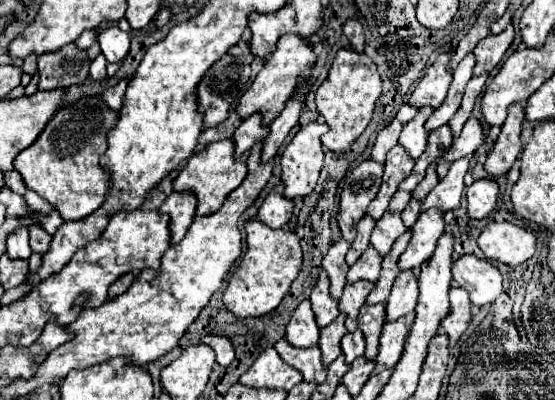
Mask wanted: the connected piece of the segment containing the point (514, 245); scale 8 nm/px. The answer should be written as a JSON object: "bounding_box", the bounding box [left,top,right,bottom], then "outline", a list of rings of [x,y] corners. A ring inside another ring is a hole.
{"bounding_box":[477,221,535,265],"outline":[[[491,221],[481,231],[477,243],[487,259],[495,259],[505,265],[521,265],[533,257],[535,235],[513,223]]]}

